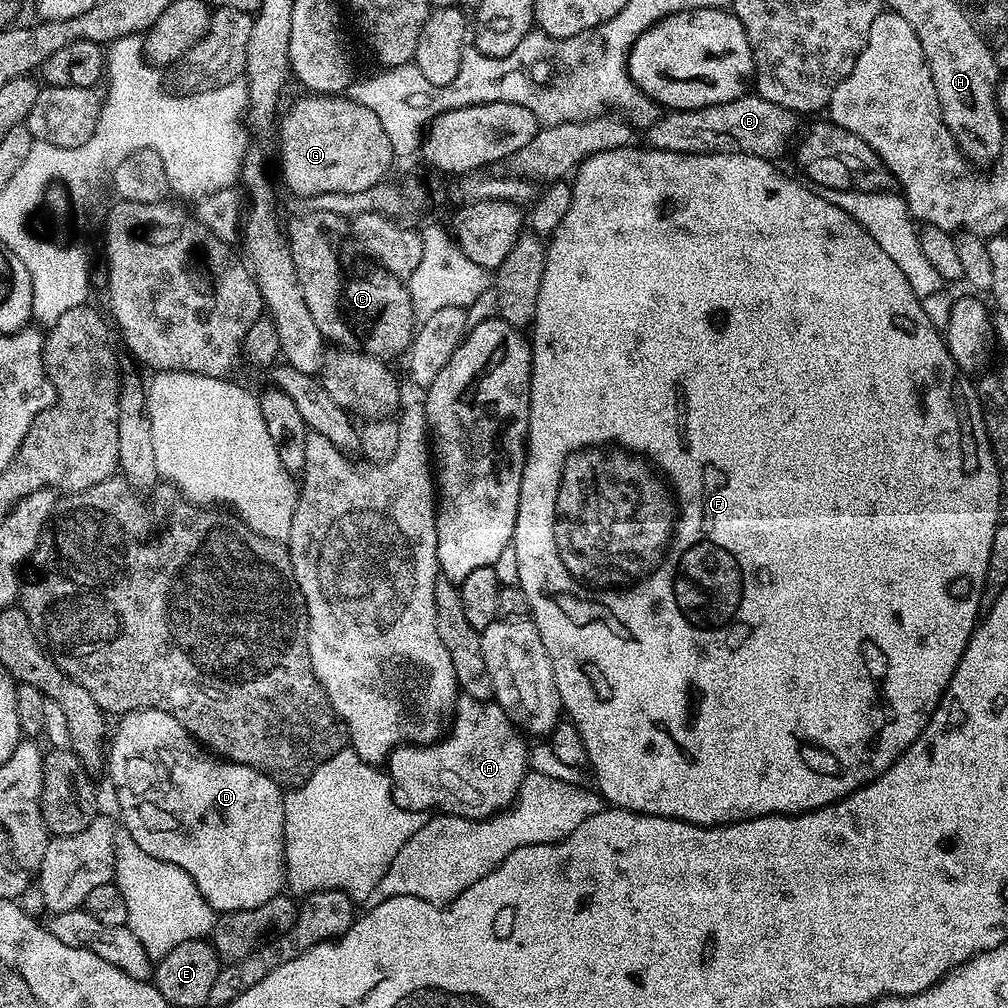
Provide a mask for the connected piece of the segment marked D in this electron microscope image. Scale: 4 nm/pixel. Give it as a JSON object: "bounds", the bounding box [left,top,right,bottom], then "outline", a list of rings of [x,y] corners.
{"bounds":[106,708,286,913],"outline":[[[139,708],[133,712],[123,713],[119,720],[120,725],[117,726],[116,733],[113,736],[111,733],[110,736],[110,747],[106,752],[106,772],[112,775],[112,784],[116,787],[116,804],[120,807],[121,818],[124,819],[121,820],[122,827],[132,835],[134,842],[138,842],[138,846],[142,846],[142,850],[146,850],[146,854],[186,870],[186,874],[190,874],[190,878],[194,878],[194,886],[198,886],[202,898],[206,898],[208,905],[216,909],[217,913],[250,910],[254,906],[262,906],[262,902],[270,902],[270,898],[281,895],[286,884],[284,871],[285,793],[282,791],[281,785],[275,784],[269,776],[250,766],[225,762],[223,759],[217,758],[211,751],[201,747],[197,740],[181,726],[178,718],[174,718],[162,710]]]}

